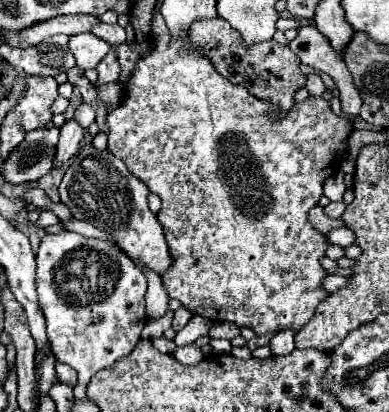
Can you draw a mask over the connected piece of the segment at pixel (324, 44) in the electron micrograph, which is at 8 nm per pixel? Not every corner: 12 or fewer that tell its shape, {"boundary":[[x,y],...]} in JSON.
{"boundary":[[301,27],[289,43],[301,63],[339,87],[341,111],[359,115],[361,97],[329,39]]}

